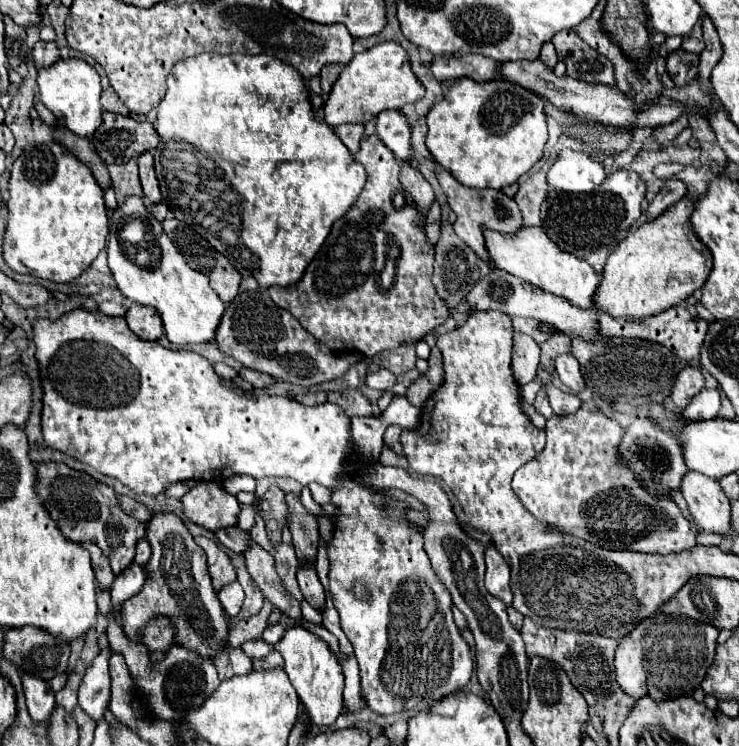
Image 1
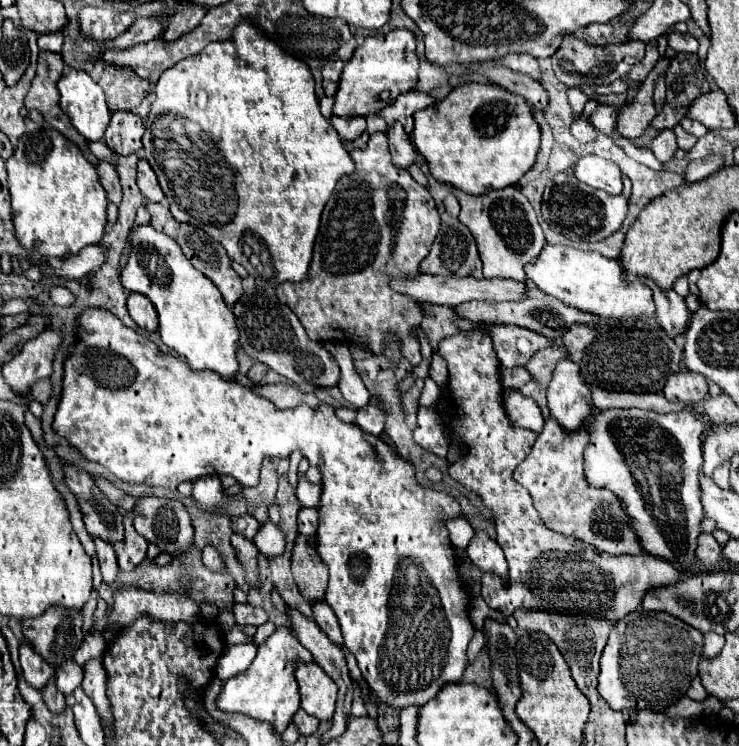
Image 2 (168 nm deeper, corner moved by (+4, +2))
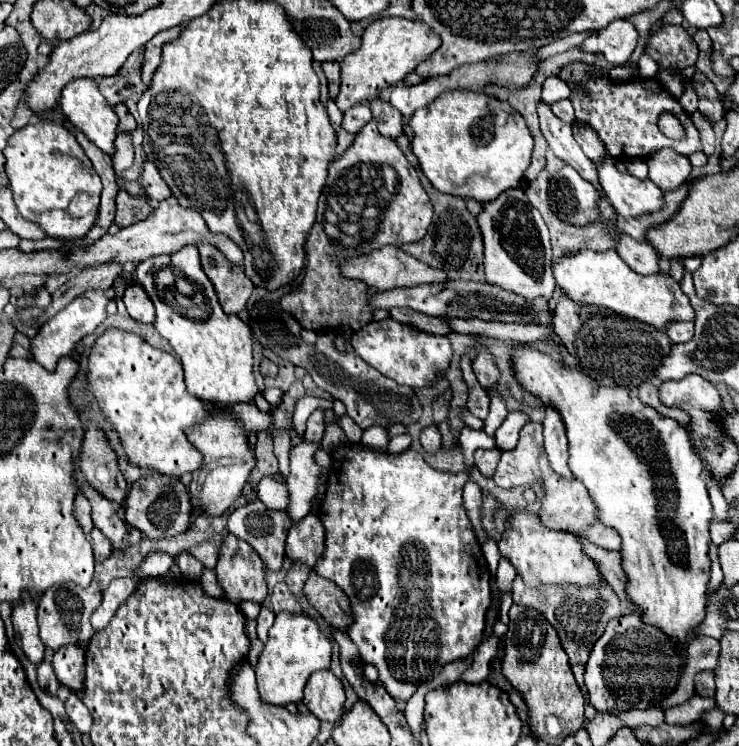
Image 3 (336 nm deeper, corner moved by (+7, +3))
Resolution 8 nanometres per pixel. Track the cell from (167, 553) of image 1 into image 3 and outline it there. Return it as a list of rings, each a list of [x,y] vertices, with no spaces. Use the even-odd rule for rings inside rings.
[[[148,475],[132,483],[126,497],[126,521],[142,531],[148,539],[160,539],[166,535],[184,533],[190,523],[190,497],[178,477],[170,475]]]

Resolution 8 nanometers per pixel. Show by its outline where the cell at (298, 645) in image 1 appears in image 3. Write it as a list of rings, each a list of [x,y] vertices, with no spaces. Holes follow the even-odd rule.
[[[328,671],[312,673],[304,687],[304,705],[314,713],[320,721],[338,723],[342,719],[344,705],[344,687],[338,677]]]

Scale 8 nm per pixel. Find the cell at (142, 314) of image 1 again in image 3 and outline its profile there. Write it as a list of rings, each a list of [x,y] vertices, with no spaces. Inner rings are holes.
[[[134,283],[130,285],[124,295],[122,295],[122,301],[128,309],[128,315],[140,323],[154,323],[154,307],[152,307],[152,301],[148,299],[148,295],[144,293],[144,289]]]

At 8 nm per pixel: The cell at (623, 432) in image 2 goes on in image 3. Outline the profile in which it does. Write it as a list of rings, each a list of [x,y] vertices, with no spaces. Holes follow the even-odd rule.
[[[518,349],[514,355],[514,371],[518,381],[530,393],[538,395],[544,405],[552,405],[560,411],[568,435],[570,469],[594,499],[598,519],[616,529],[622,537],[620,553],[622,567],[628,575],[628,597],[640,607],[644,621],[658,625],[664,633],[684,643],[692,627],[704,619],[710,579],[708,525],[714,517],[706,483],[700,475],[702,461],[696,455],[686,429],[676,419],[664,417],[650,405],[642,403],[626,387],[600,385],[580,371],[568,371],[562,363],[540,351]]]

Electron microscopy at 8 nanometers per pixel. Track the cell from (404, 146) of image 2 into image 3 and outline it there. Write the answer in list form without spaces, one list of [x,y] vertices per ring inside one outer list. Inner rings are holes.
[[[374,99],[370,103],[370,109],[372,109],[372,115],[374,115],[374,119],[378,123],[378,129],[380,129],[380,133],[384,137],[396,141],[400,135],[404,135],[404,131],[402,131],[402,115],[396,109],[392,109],[388,101]]]

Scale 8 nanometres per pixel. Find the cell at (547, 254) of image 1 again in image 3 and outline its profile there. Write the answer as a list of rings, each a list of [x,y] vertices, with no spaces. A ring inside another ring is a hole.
[[[582,249],[576,253],[562,255],[558,261],[552,263],[552,273],[556,279],[556,287],[564,291],[564,295],[568,295],[574,303],[580,303],[584,307],[606,307],[610,311],[616,311],[618,315],[654,325],[656,329],[662,329],[668,321],[694,319],[694,311],[690,307],[688,297],[672,277],[662,277],[660,273],[654,277],[636,275],[618,257],[616,251],[596,253],[590,249]]]

